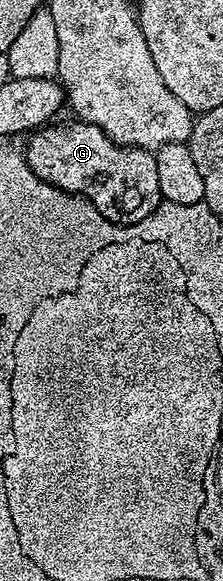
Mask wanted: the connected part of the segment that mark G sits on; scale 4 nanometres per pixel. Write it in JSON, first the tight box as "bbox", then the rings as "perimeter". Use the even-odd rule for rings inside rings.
{"bbox":[26,123,162,224],"perimeter":[[[53,123],[27,137],[26,159],[33,174],[50,186],[71,192],[74,196],[84,197],[104,219],[111,221],[112,224],[136,224],[147,218],[162,202],[158,190],[158,166],[155,155],[143,148],[125,148],[113,144],[103,132],[99,132],[89,124],[71,123]]]}

